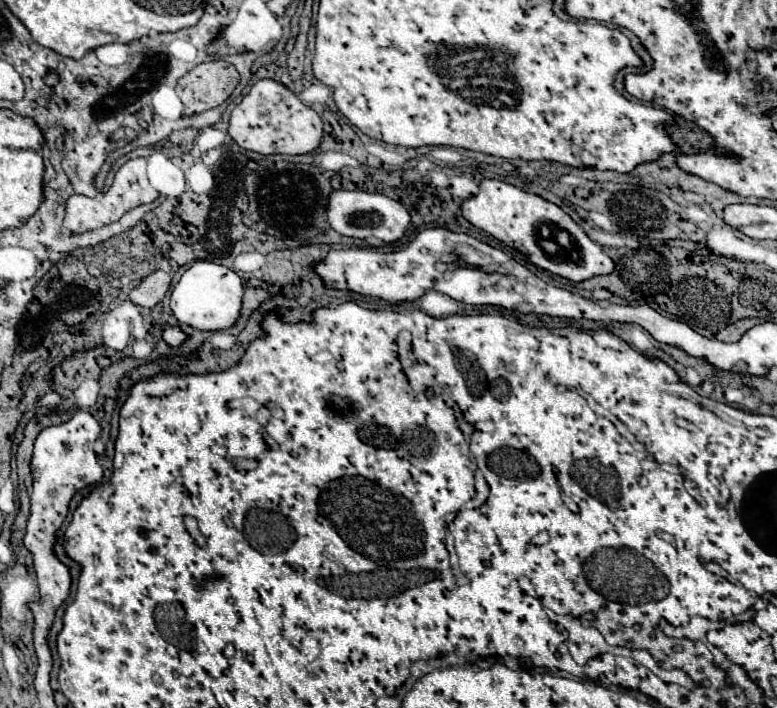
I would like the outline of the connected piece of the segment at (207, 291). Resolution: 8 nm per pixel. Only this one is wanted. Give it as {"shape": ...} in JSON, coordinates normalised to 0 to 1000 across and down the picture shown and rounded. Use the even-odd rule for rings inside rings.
{"shape":[[[256,369],[246,374],[225,403],[220,414],[220,436],[236,459],[251,459],[251,465],[261,468],[297,465],[308,451],[313,414],[314,401],[302,383],[282,371]]]}

